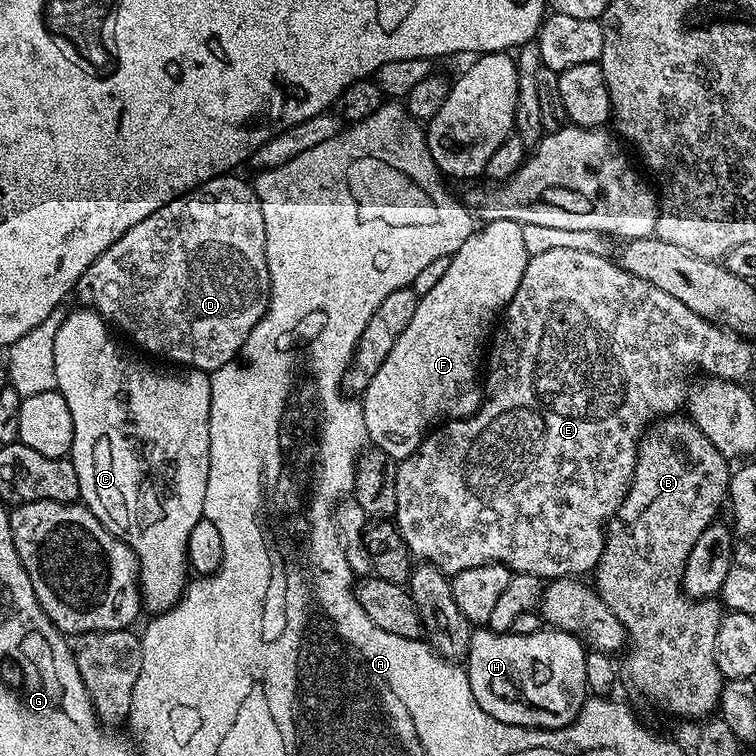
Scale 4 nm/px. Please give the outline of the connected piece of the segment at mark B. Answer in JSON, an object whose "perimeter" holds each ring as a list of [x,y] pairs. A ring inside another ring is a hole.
{"perimeter":[[[673,414],[653,423],[640,438],[632,481],[619,510],[608,521],[604,549],[594,569],[596,593],[622,622],[630,645],[623,653],[623,682],[625,680],[638,695],[645,696],[650,703],[657,704],[675,718],[711,717],[719,709],[724,689],[725,676],[716,661],[721,601],[716,598],[693,600],[682,585],[684,567],[690,550],[694,550],[694,542],[698,542],[698,534],[719,517],[716,515],[720,507],[725,507],[730,479],[728,464],[729,457],[721,454],[718,446],[714,446],[687,415]]]}

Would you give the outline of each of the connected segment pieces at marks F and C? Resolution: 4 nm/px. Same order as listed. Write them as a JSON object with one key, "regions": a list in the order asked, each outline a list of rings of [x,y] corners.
{"regions":[[[[490,220],[480,227],[484,228],[478,229],[477,232],[476,229],[469,231],[466,242],[462,242],[462,246],[458,246],[458,250],[451,253],[446,266],[446,274],[442,274],[442,278],[438,278],[438,282],[434,282],[434,286],[430,286],[428,293],[420,297],[418,310],[414,310],[414,318],[410,318],[410,326],[406,326],[406,330],[402,330],[402,338],[398,338],[398,342],[394,342],[394,350],[390,350],[386,362],[382,362],[378,374],[374,374],[374,382],[370,382],[370,386],[362,393],[369,441],[375,447],[381,448],[391,460],[399,462],[407,456],[412,456],[414,450],[418,450],[418,446],[424,440],[425,433],[433,426],[449,420],[463,420],[464,417],[470,416],[480,409],[482,403],[482,368],[481,365],[479,368],[476,363],[479,360],[481,363],[486,352],[486,345],[497,327],[498,317],[514,298],[514,290],[518,290],[518,282],[522,282],[522,274],[526,274],[526,266],[530,255],[530,240],[526,235],[525,225],[513,220]]],[[[83,306],[77,307],[77,312],[69,311],[65,315],[62,326],[58,326],[58,334],[54,334],[54,374],[56,375],[55,391],[66,398],[66,406],[70,406],[70,418],[74,418],[74,438],[72,439],[72,451],[70,459],[74,470],[78,470],[78,482],[80,483],[80,500],[85,508],[91,510],[94,518],[110,530],[119,540],[125,540],[130,550],[136,556],[140,564],[140,599],[149,613],[159,614],[168,611],[172,605],[180,601],[186,585],[190,580],[188,567],[188,543],[190,532],[198,522],[204,519],[204,503],[206,502],[206,478],[210,474],[210,390],[212,378],[209,373],[197,368],[185,368],[183,366],[155,368],[147,359],[135,360],[127,356],[120,349],[120,344],[115,340],[113,329],[108,321],[95,312],[95,310]]]]}

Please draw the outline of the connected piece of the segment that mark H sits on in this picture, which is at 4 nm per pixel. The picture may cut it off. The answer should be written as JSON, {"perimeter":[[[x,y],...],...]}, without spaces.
{"perimeter":[[[541,630],[525,636],[490,639],[492,640],[473,638],[468,647],[468,655],[466,657],[466,671],[470,682],[470,690],[474,690],[474,698],[478,702],[478,706],[482,706],[482,710],[486,710],[486,714],[490,714],[490,718],[498,718],[498,722],[506,722],[507,724],[522,726],[523,728],[565,728],[566,725],[572,724],[578,719],[582,706],[590,698],[586,680],[586,648],[579,636],[559,630]]]}

